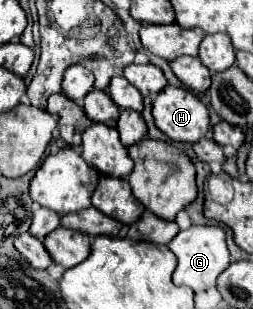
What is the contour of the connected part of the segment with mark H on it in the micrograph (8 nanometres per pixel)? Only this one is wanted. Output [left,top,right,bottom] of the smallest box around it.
[153,86,209,144]

